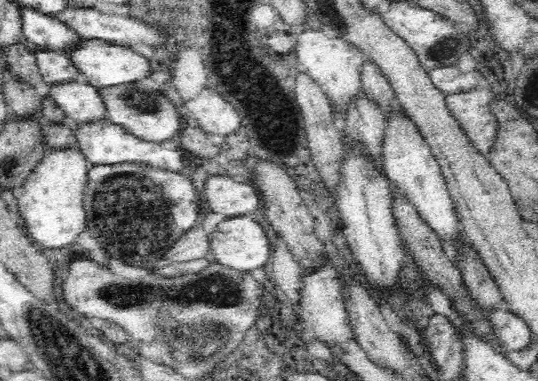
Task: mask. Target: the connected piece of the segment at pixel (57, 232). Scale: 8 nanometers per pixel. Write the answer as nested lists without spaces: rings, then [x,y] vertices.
[[[79,146],[49,148],[21,184],[24,192],[17,200],[17,210],[25,219],[25,227],[27,227],[29,235],[35,241],[39,241],[43,248],[67,247],[76,241],[78,234],[85,228],[84,194],[90,167],[87,157],[83,155]]]

